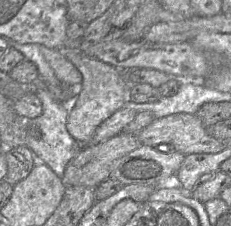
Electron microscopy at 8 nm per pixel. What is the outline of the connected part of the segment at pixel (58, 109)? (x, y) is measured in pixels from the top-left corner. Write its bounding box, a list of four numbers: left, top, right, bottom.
[24,79,82,177]

